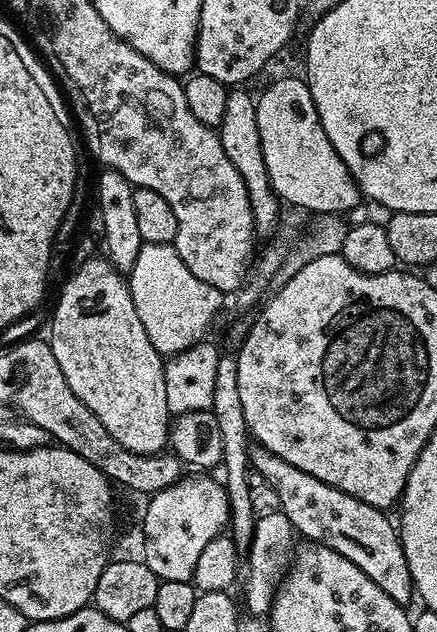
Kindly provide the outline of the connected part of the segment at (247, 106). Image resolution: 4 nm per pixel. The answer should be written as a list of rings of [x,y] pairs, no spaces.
[[[236,87],[229,90],[227,104],[224,105],[224,116],[218,128],[221,145],[228,154],[228,159],[235,165],[237,172],[244,177],[245,188],[248,189],[249,201],[253,207],[255,232],[259,235],[268,235],[276,227],[280,209],[280,200],[271,187],[264,164],[263,149],[260,144],[260,131],[257,128],[255,96],[246,92],[245,88]]]

